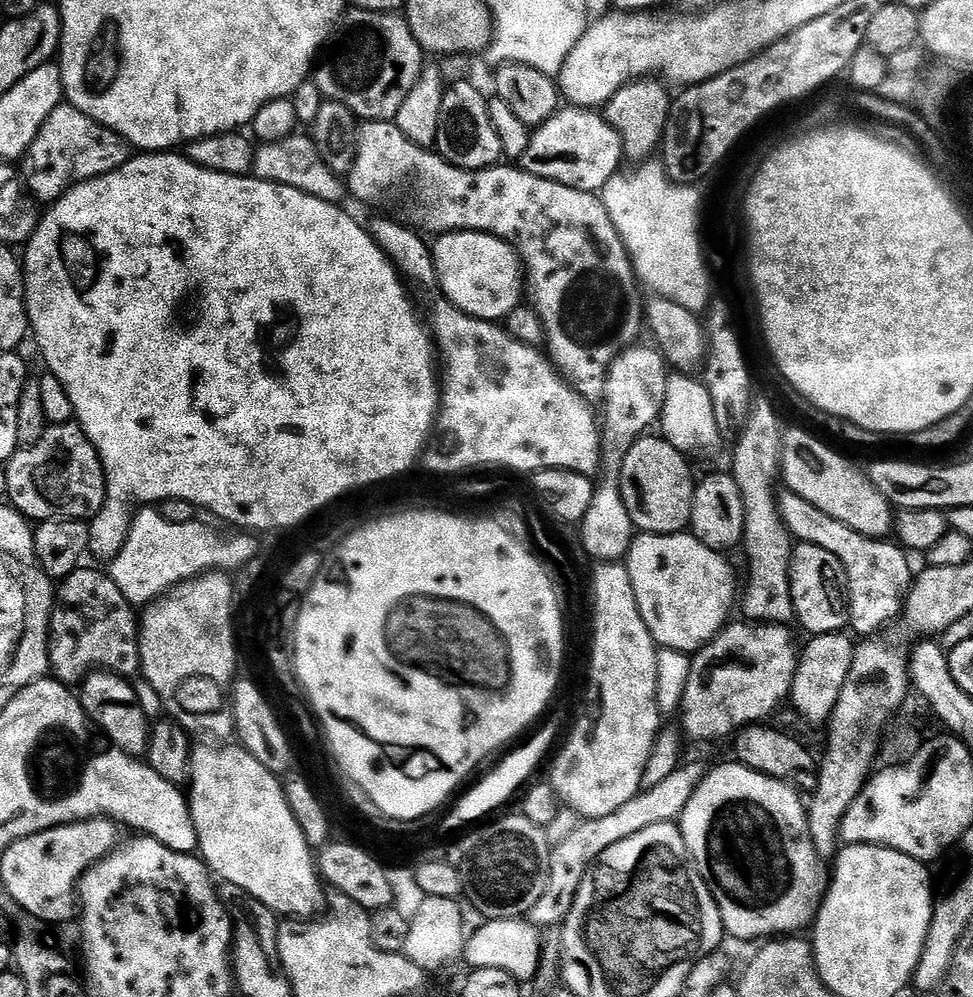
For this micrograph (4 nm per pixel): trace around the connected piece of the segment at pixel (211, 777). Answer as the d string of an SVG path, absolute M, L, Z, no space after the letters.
M233 746L233 748L200 748L197 747L192 754L192 767L190 769L190 803L192 805L192 817L194 826L198 830L198 842L200 843L198 852L205 864L217 877L221 876L228 884L233 884L236 888L241 888L248 896L253 896L260 904L265 904L272 912L284 916L280 918L295 918L297 921L304 922L309 918L315 917L320 907L324 904L325 885L322 883L322 877L318 871L317 861L314 859L313 845L306 842L302 834L302 826L294 818L294 814L288 805L288 796L284 792L284 784L277 773L272 772L254 754L250 754L244 748Z

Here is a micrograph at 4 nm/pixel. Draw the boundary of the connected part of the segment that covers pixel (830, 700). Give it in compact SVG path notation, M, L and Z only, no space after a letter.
M844 632L812 636L809 641L805 648L803 645L799 649L800 661L794 674L790 704L808 720L828 722L831 721L832 712L836 708L838 694L842 694L842 686L846 686L846 674L850 674L856 644L853 637Z

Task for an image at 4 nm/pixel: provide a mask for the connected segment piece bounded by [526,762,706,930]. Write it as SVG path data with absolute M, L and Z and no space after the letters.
M681 763L658 786L651 787L645 792L639 792L619 810L614 810L614 814L606 814L606 818L594 818L593 820L581 819L577 828L549 851L546 890L542 890L542 896L538 898L538 902L534 902L534 906L526 913L528 923L541 930L552 927L555 929L563 925L564 919L570 914L570 906L574 902L584 871L595 864L596 859L610 846L626 838L634 838L634 834L646 830L646 826L658 826L679 821L694 790L698 790L705 775L706 768L703 768L702 765Z

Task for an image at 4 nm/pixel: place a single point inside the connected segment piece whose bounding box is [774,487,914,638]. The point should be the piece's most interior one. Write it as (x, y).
(879, 578)

